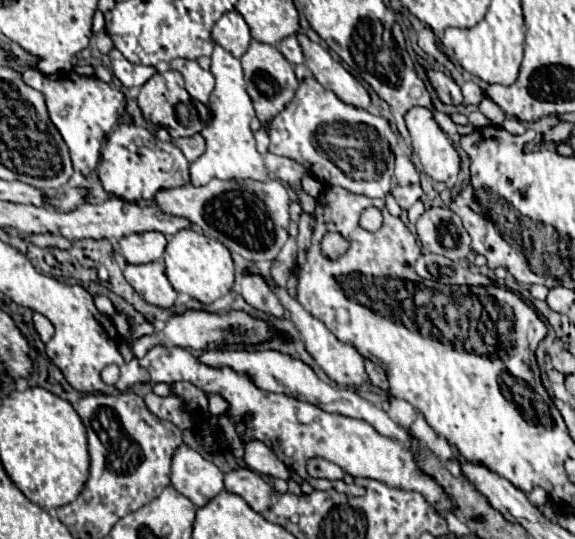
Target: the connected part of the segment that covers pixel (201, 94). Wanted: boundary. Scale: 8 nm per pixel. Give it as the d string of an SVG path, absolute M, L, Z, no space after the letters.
M175 58L173 64L171 64L175 70L181 72L181 76L185 78L187 82L187 92L197 98L199 102L207 104L209 100L209 94L213 92L213 86L215 86L215 80L213 80L213 74L203 70L195 60L185 60L185 58Z

